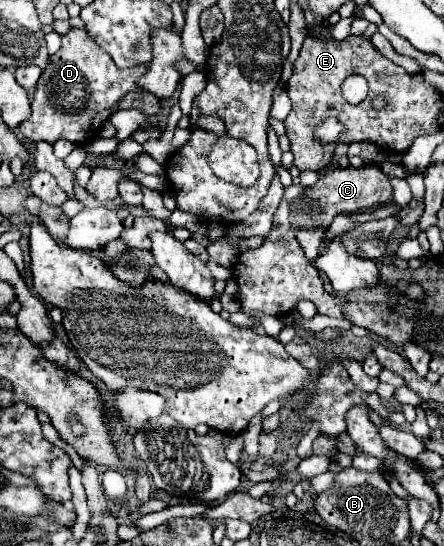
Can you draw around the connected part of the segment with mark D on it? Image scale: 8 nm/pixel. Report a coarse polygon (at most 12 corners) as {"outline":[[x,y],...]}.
{"outline":[[86,30],[50,56],[20,130],[86,144],[150,64],[118,68]]}

